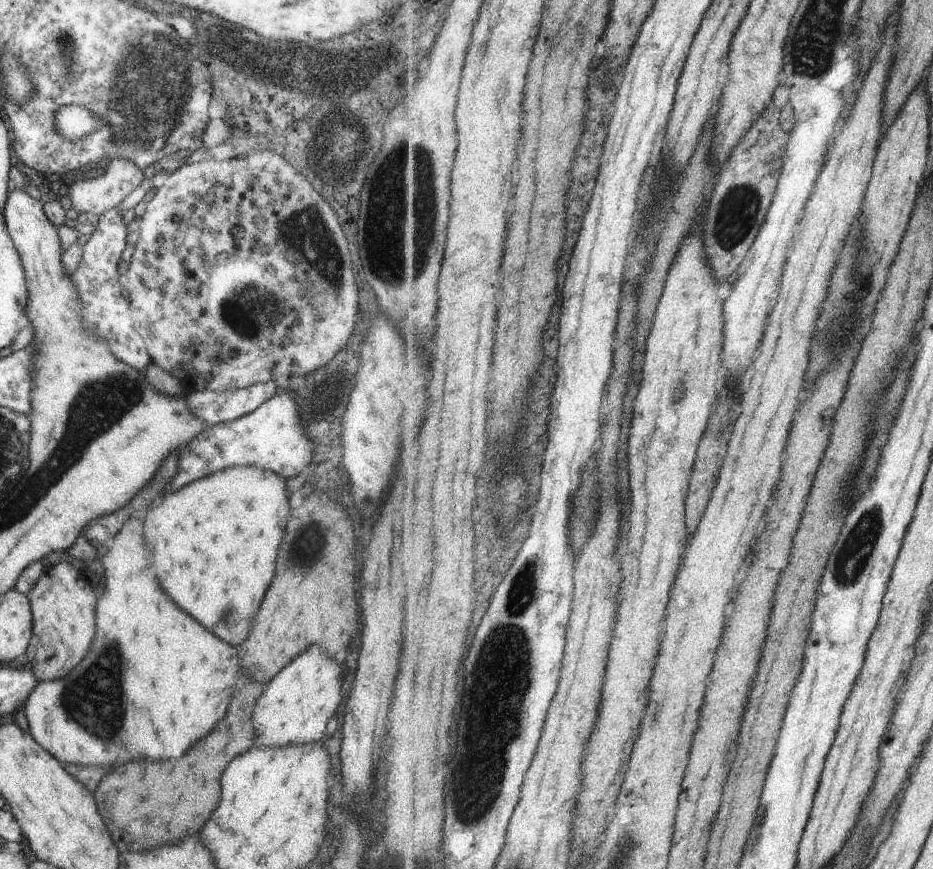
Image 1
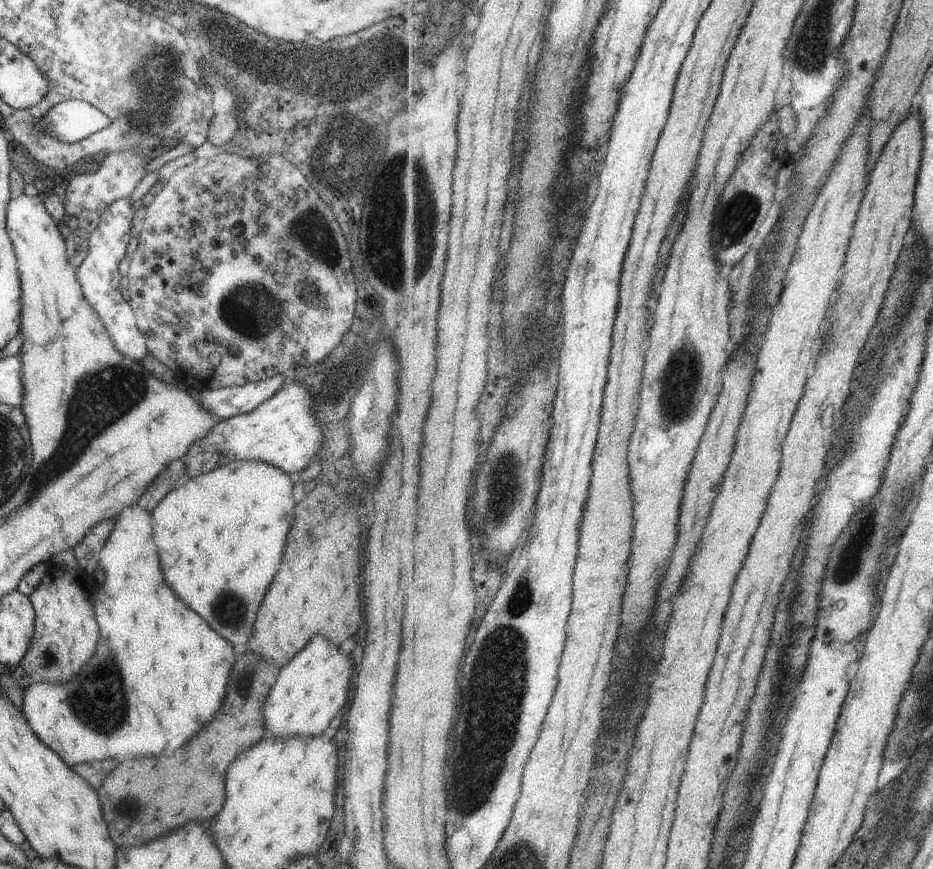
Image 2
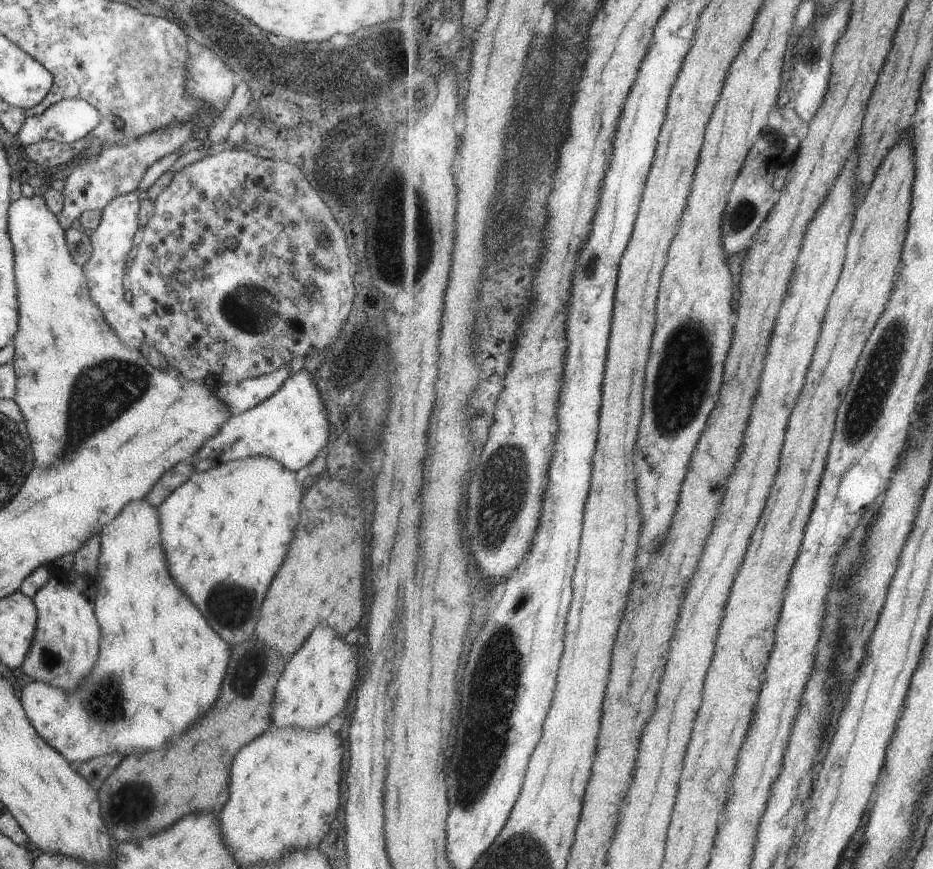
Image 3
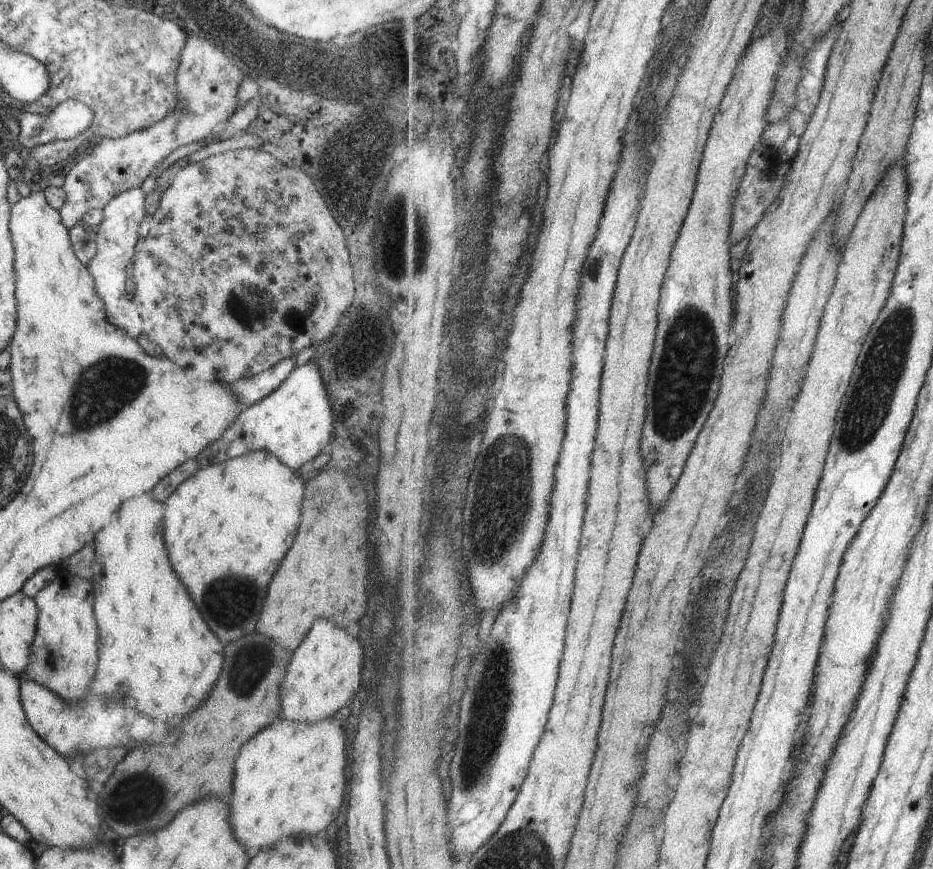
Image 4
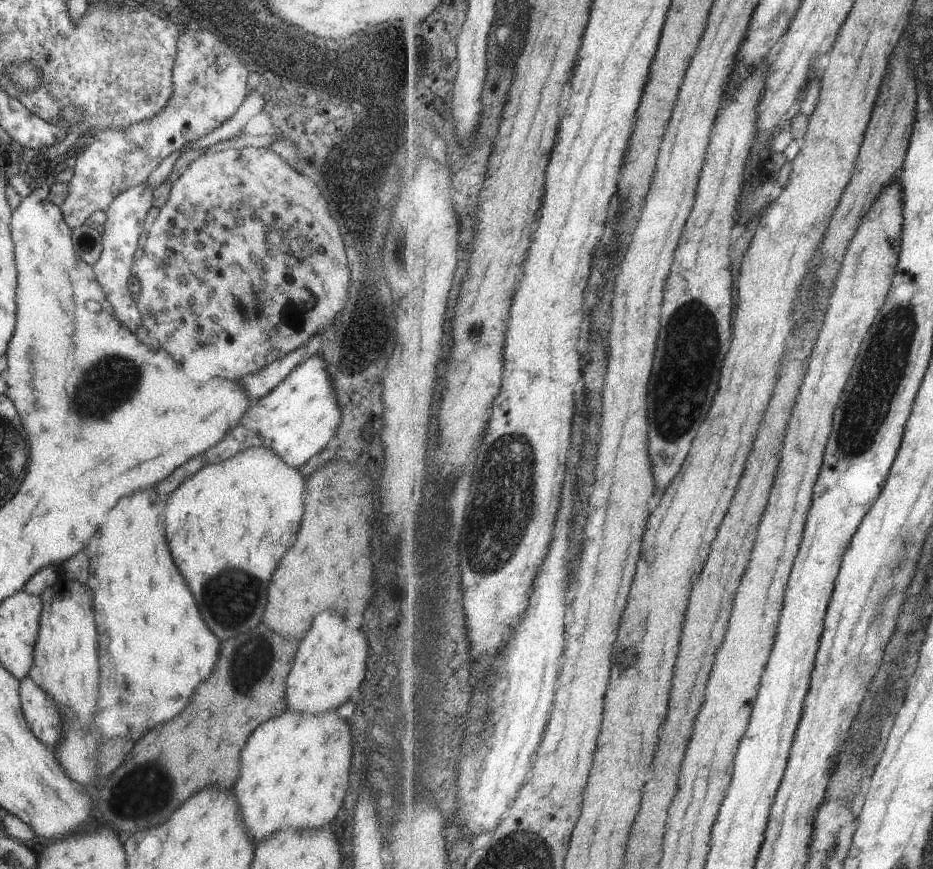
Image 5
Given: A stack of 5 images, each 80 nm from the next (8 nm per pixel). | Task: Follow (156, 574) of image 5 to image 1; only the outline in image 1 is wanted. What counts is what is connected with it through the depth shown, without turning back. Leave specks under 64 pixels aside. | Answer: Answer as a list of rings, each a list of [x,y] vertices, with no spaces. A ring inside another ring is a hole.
[[[133,512],[121,530],[112,538],[115,542],[110,545],[111,548],[104,549],[100,557],[104,568],[105,582],[103,582],[103,590],[96,598],[95,605],[95,634],[90,642],[88,651],[85,656],[61,678],[50,681],[39,681],[34,684],[30,693],[24,700],[24,714],[28,722],[28,731],[32,739],[39,744],[44,751],[53,755],[63,765],[89,765],[91,766],[111,766],[111,764],[121,764],[121,762],[129,762],[129,760],[163,760],[163,758],[176,758],[180,756],[195,742],[199,740],[203,734],[206,734],[215,726],[217,720],[223,716],[227,710],[227,704],[231,699],[233,691],[233,680],[235,680],[235,672],[239,670],[238,656],[235,656],[235,650],[211,632],[207,632],[197,620],[193,620],[187,616],[186,612],[179,612],[175,604],[171,604],[171,600],[167,600],[164,592],[159,590],[157,582],[155,582],[155,574],[149,568],[147,562],[147,550],[143,546],[144,538],[142,537],[142,527],[144,525],[142,512]]]

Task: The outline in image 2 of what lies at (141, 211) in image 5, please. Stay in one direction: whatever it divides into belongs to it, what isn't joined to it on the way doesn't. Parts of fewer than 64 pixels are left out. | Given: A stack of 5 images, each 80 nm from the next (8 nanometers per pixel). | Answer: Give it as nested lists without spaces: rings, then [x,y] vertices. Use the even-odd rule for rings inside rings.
[[[128,196],[110,202],[101,212],[98,225],[86,236],[88,242],[87,256],[76,268],[76,279],[80,284],[85,300],[99,315],[100,321],[112,338],[114,347],[131,360],[139,361],[145,356],[145,340],[135,328],[131,308],[123,300],[123,288],[119,285],[122,277],[122,263],[126,260],[125,246],[129,242],[131,221],[134,210]]]

